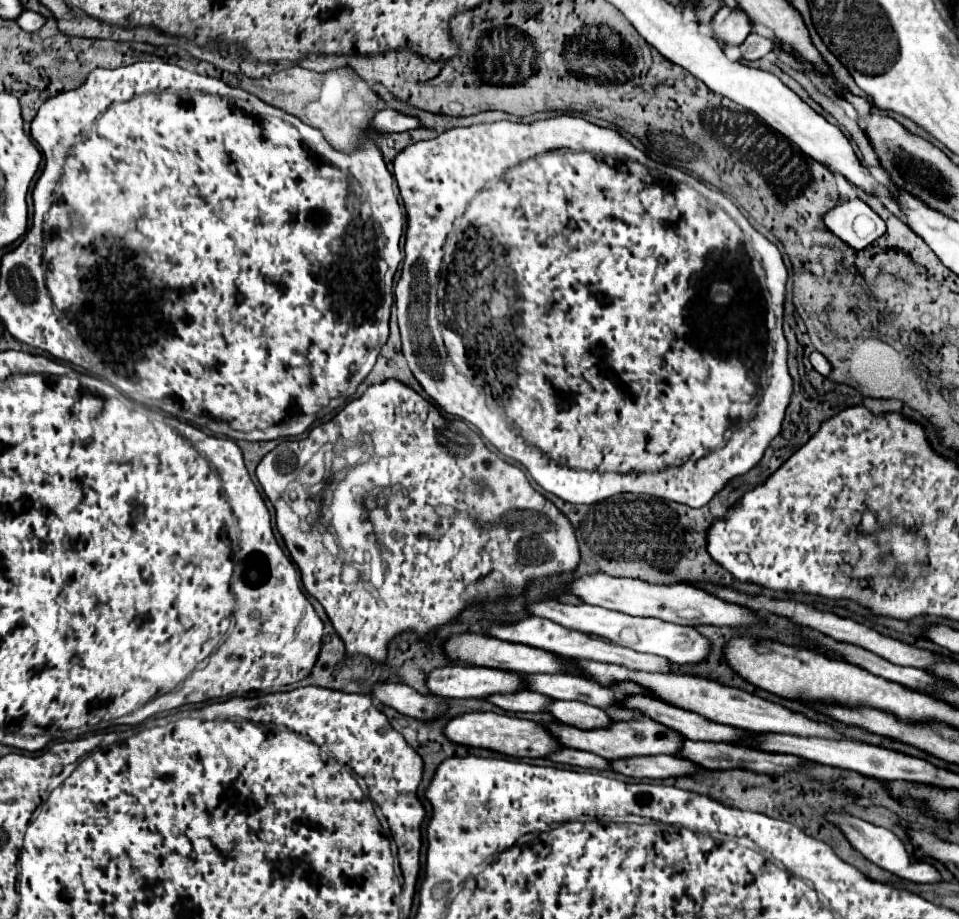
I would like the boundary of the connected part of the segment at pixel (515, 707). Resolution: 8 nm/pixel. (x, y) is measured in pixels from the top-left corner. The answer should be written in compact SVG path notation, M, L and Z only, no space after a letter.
M516 691L510 695L490 695L486 697L492 705L500 707L506 713L534 713L534 711L544 711L548 703L554 699L544 699L544 695L536 695L532 691Z

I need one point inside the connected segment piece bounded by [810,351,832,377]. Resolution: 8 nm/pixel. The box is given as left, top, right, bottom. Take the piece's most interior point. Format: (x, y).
(819, 362)

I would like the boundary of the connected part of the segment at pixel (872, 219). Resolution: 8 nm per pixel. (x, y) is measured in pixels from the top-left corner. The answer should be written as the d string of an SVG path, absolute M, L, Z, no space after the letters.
M850 199L836 205L824 215L826 229L844 241L848 247L860 251L884 235L884 221L860 199Z

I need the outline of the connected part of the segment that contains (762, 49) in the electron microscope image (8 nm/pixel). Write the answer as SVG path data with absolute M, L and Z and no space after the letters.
M750 33L746 37L746 41L740 45L740 51L742 51L742 59L746 61L756 61L756 59L762 59L766 57L772 49L774 41L770 37L762 37L760 33Z

